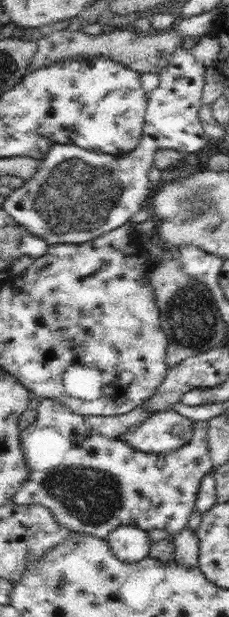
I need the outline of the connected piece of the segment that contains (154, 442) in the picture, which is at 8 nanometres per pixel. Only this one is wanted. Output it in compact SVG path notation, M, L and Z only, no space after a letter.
M169 408L151 414L139 428L123 434L123 440L141 451L166 454L190 443L193 435L194 422Z

